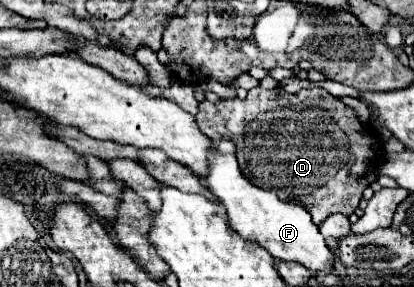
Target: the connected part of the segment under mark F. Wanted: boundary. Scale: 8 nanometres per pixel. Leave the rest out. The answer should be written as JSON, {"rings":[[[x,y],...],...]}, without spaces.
{"rings":[[[218,147],[208,149],[208,173],[206,187],[210,193],[226,207],[228,225],[244,239],[256,241],[272,257],[282,261],[298,261],[310,271],[326,269],[332,253],[320,235],[318,227],[312,223],[308,211],[302,205],[280,201],[278,195],[254,187],[240,171],[238,161],[232,153],[220,153]]]}

